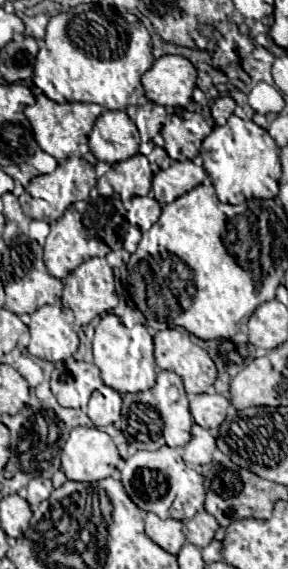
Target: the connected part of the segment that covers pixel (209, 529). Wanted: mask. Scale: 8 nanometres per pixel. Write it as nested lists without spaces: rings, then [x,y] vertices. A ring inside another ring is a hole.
[[[198,511],[192,519],[184,519],[182,523],[188,529],[188,535],[186,535],[188,541],[194,543],[196,547],[206,547],[212,541],[214,533],[218,531],[216,519],[206,511]]]

